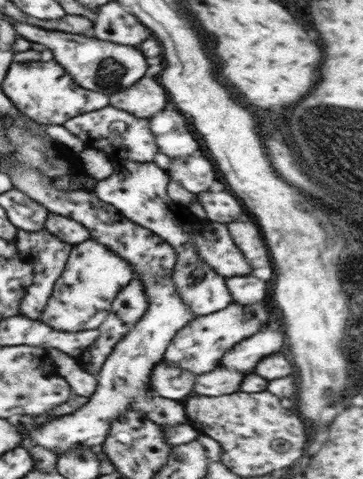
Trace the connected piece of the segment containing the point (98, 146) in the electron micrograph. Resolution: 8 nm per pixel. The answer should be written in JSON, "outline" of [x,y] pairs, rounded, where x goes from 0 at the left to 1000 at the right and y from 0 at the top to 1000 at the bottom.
{"outline":[[[289,223],[273,232],[226,236],[212,242],[212,248],[187,248],[174,257],[174,265],[190,278],[212,282],[229,294],[234,309],[281,315],[303,330],[328,328],[375,338],[421,338],[421,330],[438,319],[424,282],[410,269],[410,253],[377,248],[377,242],[355,240],[317,223]]]}

